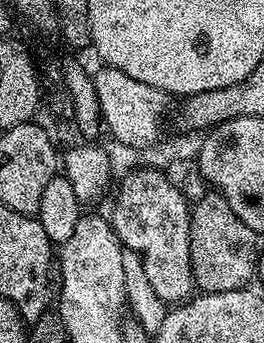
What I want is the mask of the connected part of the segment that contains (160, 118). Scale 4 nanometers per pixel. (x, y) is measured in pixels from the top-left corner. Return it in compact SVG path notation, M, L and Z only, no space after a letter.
M107 65L101 66L93 74L94 89L98 93L100 117L111 138L128 146L145 149L162 139L160 130L164 127L164 114L168 111L170 96L159 91L154 85L146 85L142 81L134 81L134 77L126 77L118 69Z

